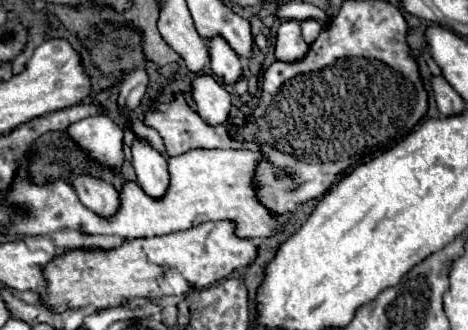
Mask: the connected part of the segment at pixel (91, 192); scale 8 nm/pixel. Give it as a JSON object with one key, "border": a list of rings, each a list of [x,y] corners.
{"border":[[[75,176],[73,180],[73,188],[79,200],[89,210],[93,210],[101,218],[111,218],[117,214],[119,194],[111,184],[105,184],[103,180],[91,176]]]}

